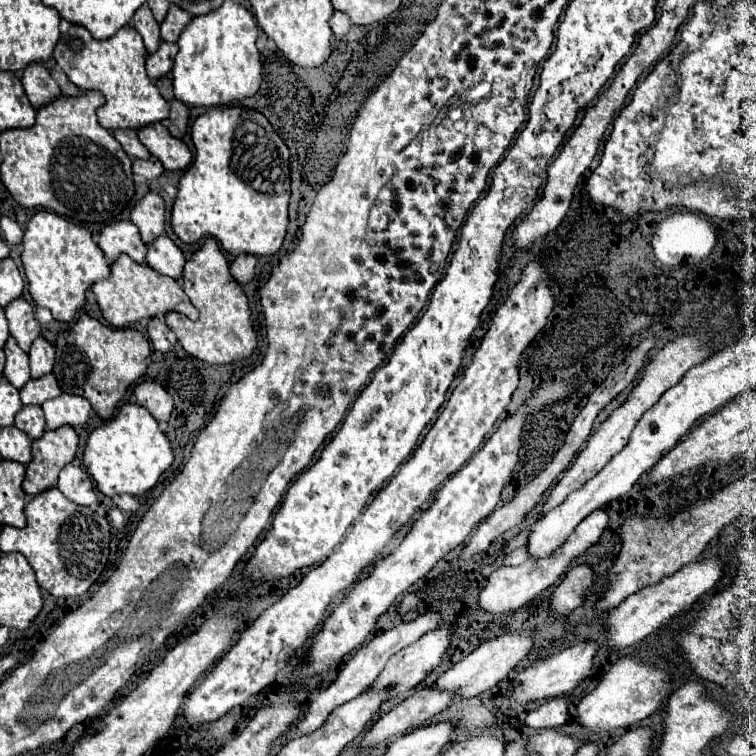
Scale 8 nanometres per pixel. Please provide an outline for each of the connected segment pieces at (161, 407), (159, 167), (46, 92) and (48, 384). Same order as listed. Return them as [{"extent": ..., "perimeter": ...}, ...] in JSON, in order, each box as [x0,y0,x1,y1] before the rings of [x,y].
[{"extent":[133,380,173,422],"perimeter":[[[151,380],[139,382],[139,384],[135,384],[133,394],[137,398],[137,404],[145,406],[157,422],[169,420],[171,410],[173,410],[173,398],[163,390],[161,384],[151,382]]]},{"extent":[133,156,163,180],"perimeter":[[[151,156],[147,160],[141,160],[141,158],[135,158],[133,160],[133,174],[139,174],[147,180],[155,180],[157,176],[163,174],[163,164],[159,162],[159,158]]]},{"extent":[21,62,61,108],"perimeter":[[[33,62],[31,66],[27,66],[23,70],[21,82],[23,82],[23,88],[25,88],[25,94],[27,94],[29,102],[35,108],[47,104],[57,94],[61,94],[57,82],[51,78],[51,74],[47,72],[47,68],[41,62]]]},{"extent":[19,374,61,404],"perimeter":[[[45,374],[43,378],[33,378],[27,382],[27,386],[23,386],[23,390],[19,390],[23,404],[43,404],[45,400],[55,398],[59,394],[61,390],[53,374]]]}]

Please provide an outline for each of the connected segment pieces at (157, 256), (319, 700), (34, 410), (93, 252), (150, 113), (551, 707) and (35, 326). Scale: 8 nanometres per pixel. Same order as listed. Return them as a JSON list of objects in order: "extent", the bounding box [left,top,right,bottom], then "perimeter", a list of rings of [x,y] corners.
[{"extent":[147,234,185,278],"perimeter":[[[161,234],[155,242],[147,244],[147,264],[165,276],[179,278],[183,272],[185,256],[167,234]]]},{"extent":[289,610,443,740],"perimeter":[[[431,610],[431,612],[425,612],[425,614],[417,616],[417,618],[411,620],[411,622],[401,622],[401,624],[397,624],[395,628],[391,628],[391,630],[387,630],[387,632],[383,632],[383,634],[373,636],[367,644],[363,644],[363,646],[353,654],[353,658],[351,658],[349,662],[345,662],[345,664],[339,668],[339,674],[337,674],[335,682],[331,682],[331,686],[329,686],[327,690],[323,690],[321,694],[317,694],[317,696],[311,700],[307,714],[305,714],[303,720],[297,724],[297,728],[291,730],[289,740],[291,740],[291,738],[297,738],[297,736],[301,736],[301,734],[309,734],[309,732],[317,730],[337,706],[341,706],[341,704],[353,700],[355,696],[363,694],[363,692],[371,686],[371,682],[375,682],[375,678],[381,674],[385,662],[387,662],[395,652],[399,652],[401,648],[413,644],[413,642],[419,640],[423,634],[435,630],[441,622],[443,622],[443,614],[435,614],[435,610]]]},{"extent":[15,406,45,438],"perimeter":[[[23,406],[15,416],[15,426],[23,430],[29,438],[39,438],[45,432],[45,418],[41,406]]]},{"extent":[21,210,109,322],"perimeter":[[[41,210],[29,222],[23,234],[21,262],[29,280],[29,294],[37,306],[49,308],[59,322],[71,322],[85,302],[85,290],[109,276],[109,260],[93,242],[91,232],[69,218]]]},{"extent":[53,24,169,130],"perimeter":[[[71,24],[67,34],[61,36],[53,50],[53,60],[57,62],[57,66],[61,66],[61,70],[75,86],[79,86],[81,90],[99,90],[105,96],[105,104],[97,110],[97,116],[99,124],[107,130],[137,130],[169,116],[169,104],[145,72],[145,58],[147,52],[143,48],[141,36],[131,26],[123,26],[123,30],[107,40],[97,40],[83,26]]]},{"extent":[525,696,569,728],"perimeter":[[[557,696],[541,704],[539,708],[531,710],[525,718],[525,724],[531,728],[557,728],[569,718],[569,698],[567,696]]]},{"extent":[5,298,41,352],"perimeter":[[[15,298],[15,302],[9,302],[5,308],[5,316],[9,320],[9,332],[21,346],[21,350],[29,352],[31,342],[39,336],[41,326],[33,316],[33,308],[23,300]]]}]

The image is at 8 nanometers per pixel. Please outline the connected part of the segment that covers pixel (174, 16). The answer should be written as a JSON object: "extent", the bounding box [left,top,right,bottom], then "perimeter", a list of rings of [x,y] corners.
{"extent":[161,4,191,42],"perimeter":[[[171,4],[167,18],[161,22],[161,40],[177,42],[181,30],[187,26],[189,20],[191,20],[191,14],[187,14],[185,10],[179,10],[179,6]]]}

